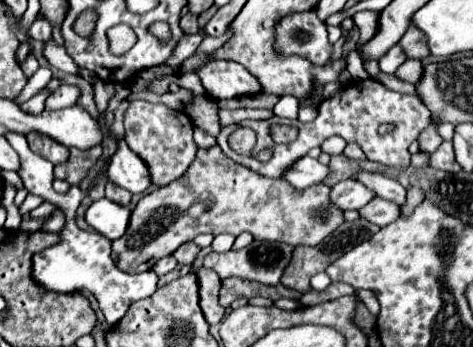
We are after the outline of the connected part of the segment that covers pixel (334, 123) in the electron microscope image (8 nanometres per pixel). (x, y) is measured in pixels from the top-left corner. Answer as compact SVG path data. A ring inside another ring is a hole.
M367 79L367 81L353 81L351 87L341 89L337 95L333 95L329 101L325 99L319 105L319 115L315 121L311 123L301 123L301 121L285 121L279 117L271 117L265 121L241 121L239 125L251 127L257 131L257 143L253 147L253 151L249 155L237 155L235 151L231 151L231 147L227 145L227 137L233 133L235 125L225 125L221 127L221 133L217 135L217 145L223 149L223 153L227 157L231 157L233 161L253 169L255 173L269 177L269 179L281 179L281 173L285 173L285 169L289 169L289 165L293 165L293 161L299 161L301 157L305 157L309 153L309 149L319 147L327 137L331 135L341 135L345 141L355 141L361 145L363 153L373 159L379 161L383 165L399 165L399 167L407 167L409 165L409 151L407 147L419 137L419 133L431 125L431 113L429 109L421 103L419 97L415 95L405 95L397 91L389 91L387 87L383 87L381 83L377 83L375 79ZM273 123L285 123L285 125L293 125L299 129L299 137L293 143L287 145L277 145L273 143L273 139L269 137L269 127ZM383 123L395 123L393 131L387 135L379 135L377 129ZM263 149L271 149L273 157L269 161L259 161L257 155Z

